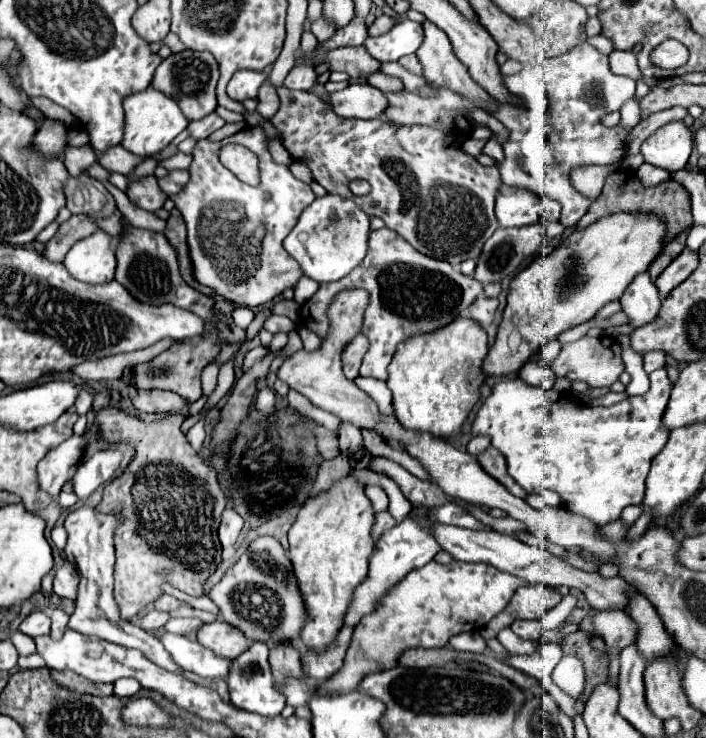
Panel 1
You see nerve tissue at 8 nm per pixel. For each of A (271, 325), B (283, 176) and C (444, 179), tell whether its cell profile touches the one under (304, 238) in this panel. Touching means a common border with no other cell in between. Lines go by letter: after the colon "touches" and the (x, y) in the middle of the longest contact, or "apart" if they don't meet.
A: apart
B: touches (288, 234)
C: touches (353, 199)

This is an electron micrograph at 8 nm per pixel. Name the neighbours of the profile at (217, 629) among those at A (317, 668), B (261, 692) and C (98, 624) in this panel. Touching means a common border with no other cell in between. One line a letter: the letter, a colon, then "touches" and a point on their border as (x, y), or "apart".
A: apart
B: touches (244, 652)
C: apart

